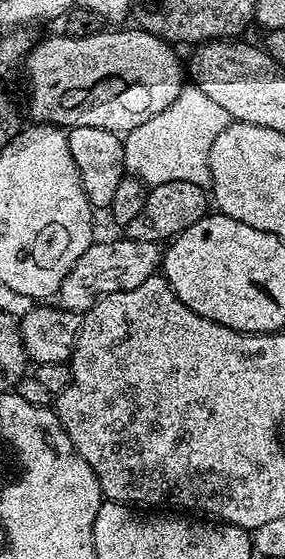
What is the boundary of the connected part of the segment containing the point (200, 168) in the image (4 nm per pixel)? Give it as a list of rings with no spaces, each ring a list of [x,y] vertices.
[[[182,85],[177,99],[167,104],[159,116],[151,116],[147,124],[139,124],[139,128],[124,135],[126,171],[149,188],[171,184],[171,180],[187,180],[187,184],[208,187],[211,183],[211,144],[215,144],[215,136],[219,136],[230,121],[227,111],[197,85]]]

